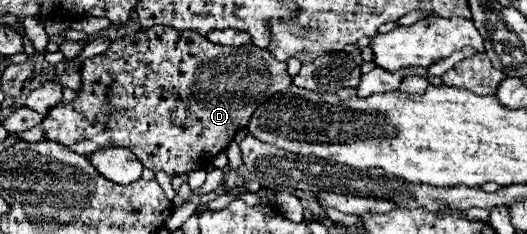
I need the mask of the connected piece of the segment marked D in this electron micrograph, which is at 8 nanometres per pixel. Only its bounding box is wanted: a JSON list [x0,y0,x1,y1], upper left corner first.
[18,26,292,176]

